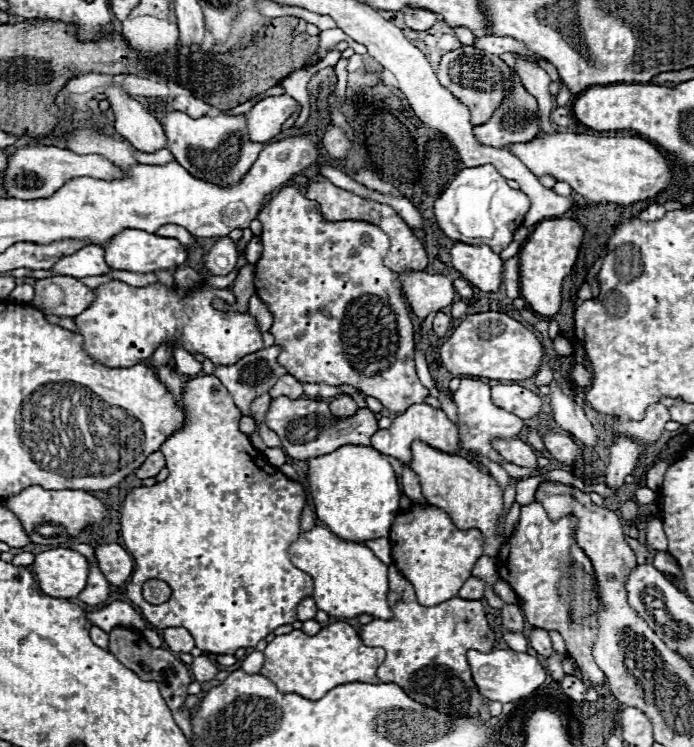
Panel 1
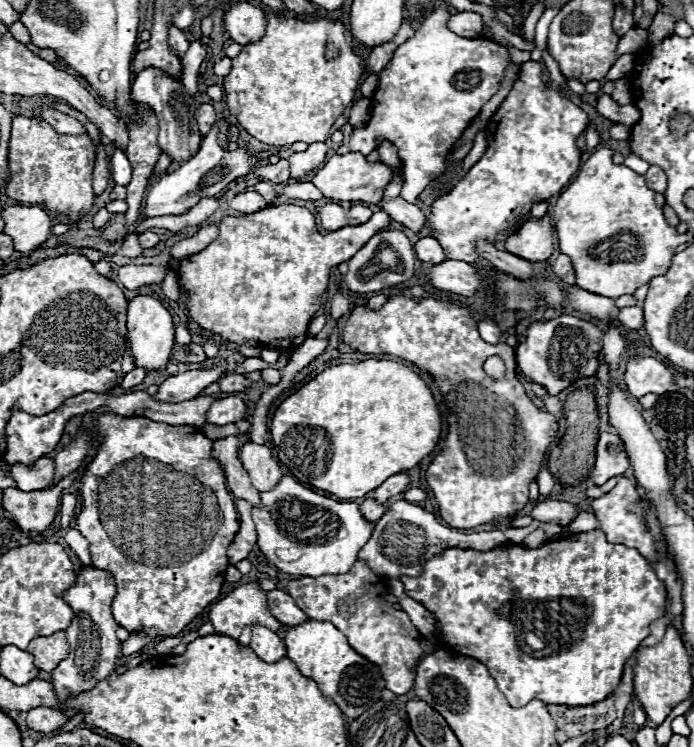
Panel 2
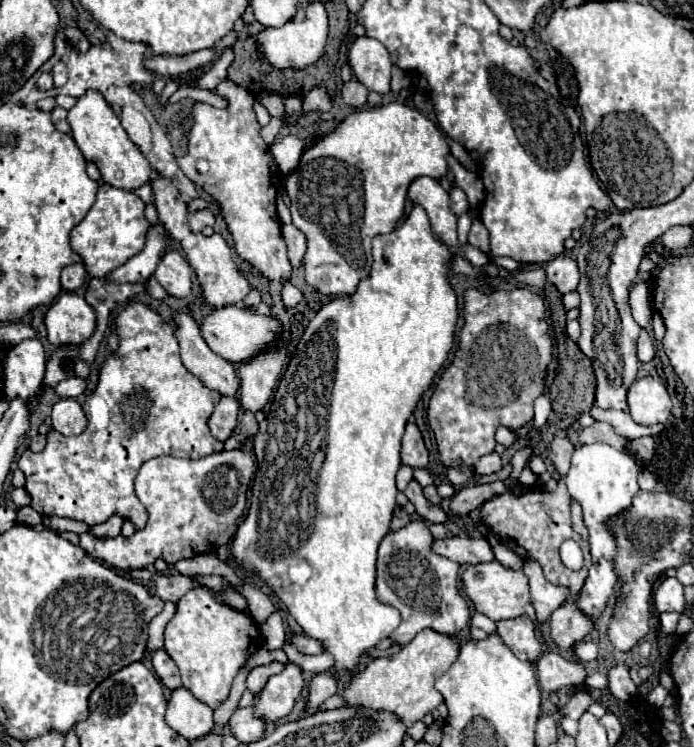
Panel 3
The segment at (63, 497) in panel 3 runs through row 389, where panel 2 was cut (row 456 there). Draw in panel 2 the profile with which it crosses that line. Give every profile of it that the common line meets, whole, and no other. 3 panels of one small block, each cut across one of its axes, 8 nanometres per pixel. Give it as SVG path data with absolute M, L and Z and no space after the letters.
M104 414L102 418L98 418L96 422L96 432L100 432L104 436L102 448L98 452L98 456L94 458L94 462L86 468L84 476L82 476L82 484L80 484L80 498L82 498L82 510L76 516L76 528L82 532L82 536L90 542L90 554L92 554L92 564L96 568L108 570L114 574L116 580L116 596L112 602L112 612L116 622L126 628L128 632L146 632L150 638L158 638L158 636L176 636L180 634L206 606L210 606L218 596L220 596L220 588L222 586L208 586L208 584L222 584L224 582L224 572L228 568L228 558L226 558L226 550L232 544L240 522L238 522L238 514L236 514L236 506L234 500L230 498L230 492L226 488L224 482L224 472L218 466L216 460L210 458L212 452L212 440L208 440L198 428L174 428L170 424L158 424L146 418L124 418L118 414Z

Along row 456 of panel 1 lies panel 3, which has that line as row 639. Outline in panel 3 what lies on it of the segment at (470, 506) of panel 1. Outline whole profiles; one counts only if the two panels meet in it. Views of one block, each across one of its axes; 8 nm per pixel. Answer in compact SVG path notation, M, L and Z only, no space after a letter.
M424 628L412 642L402 646L402 650L388 658L376 658L366 664L358 674L352 676L348 688L344 690L344 700L348 706L366 706L374 710L394 712L406 720L406 726L422 720L428 712L444 702L442 694L434 688L434 680L450 668L458 658L462 636L458 634L440 634L436 630Z

